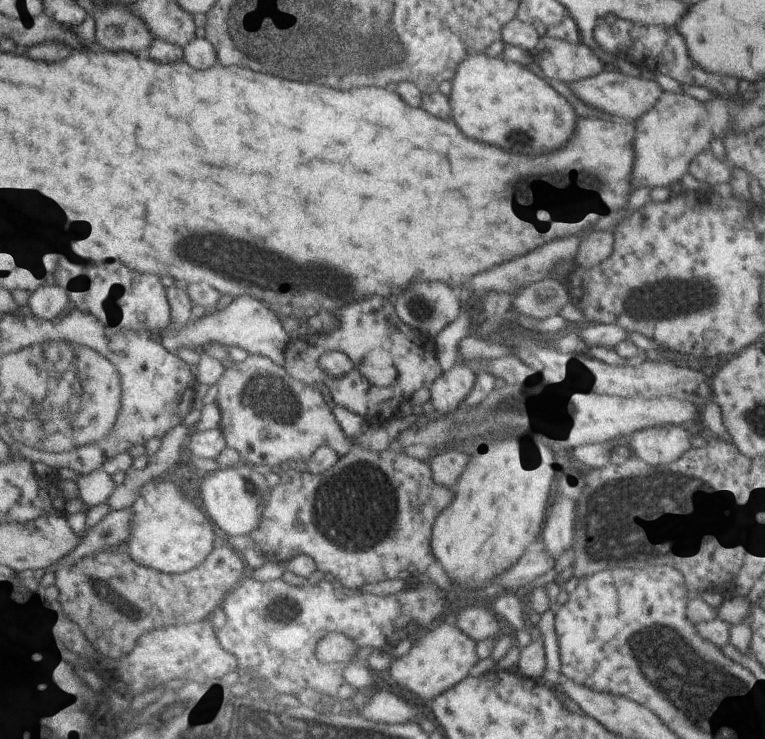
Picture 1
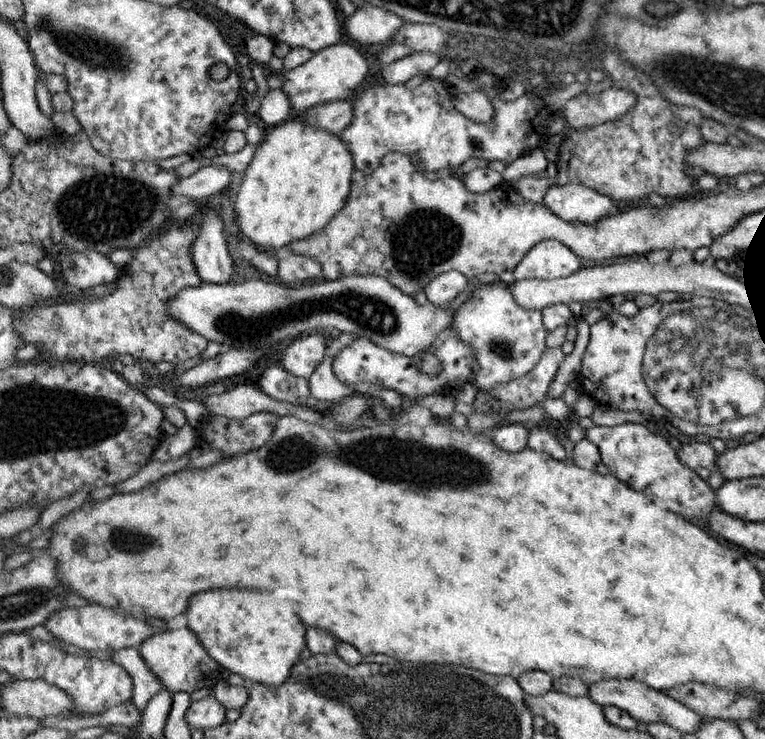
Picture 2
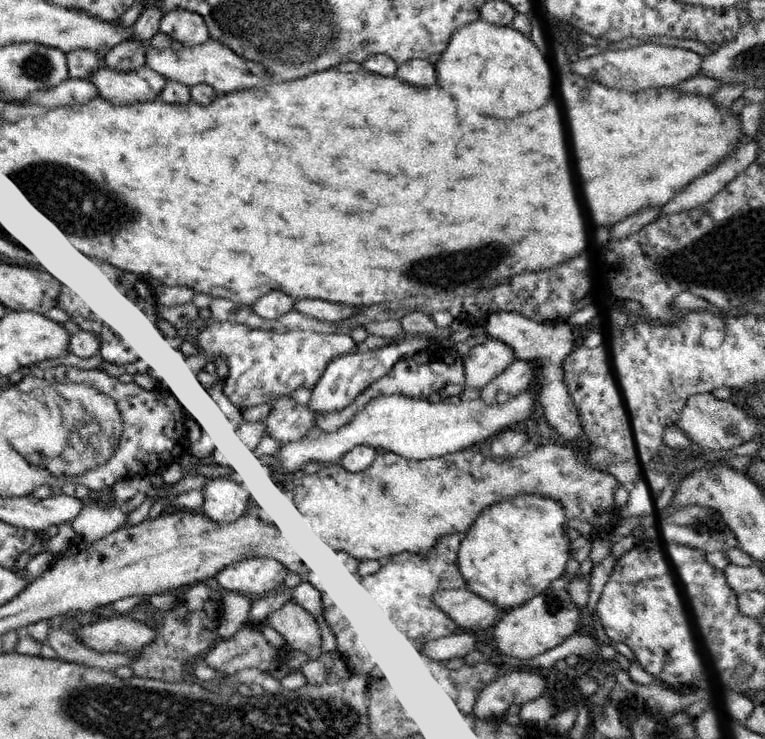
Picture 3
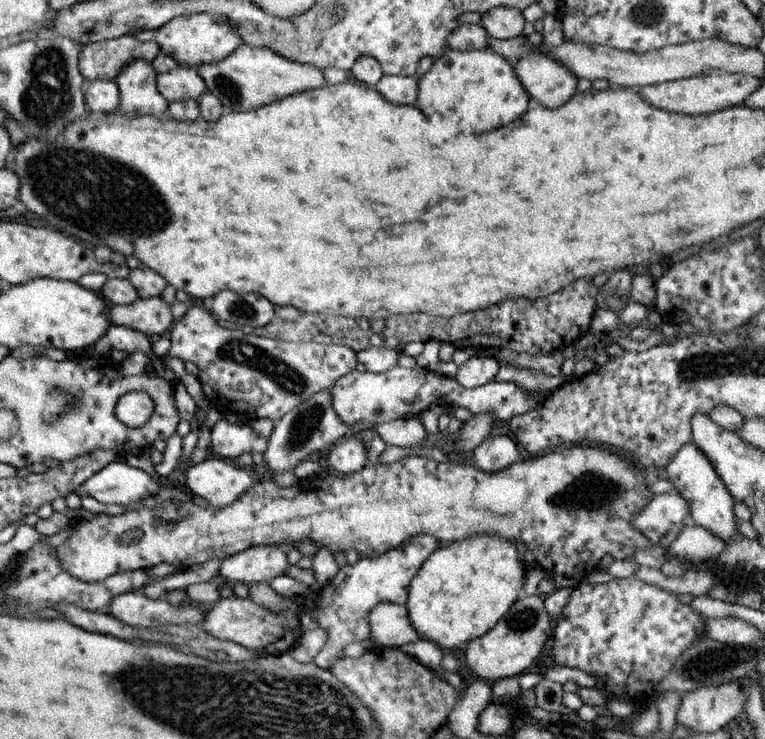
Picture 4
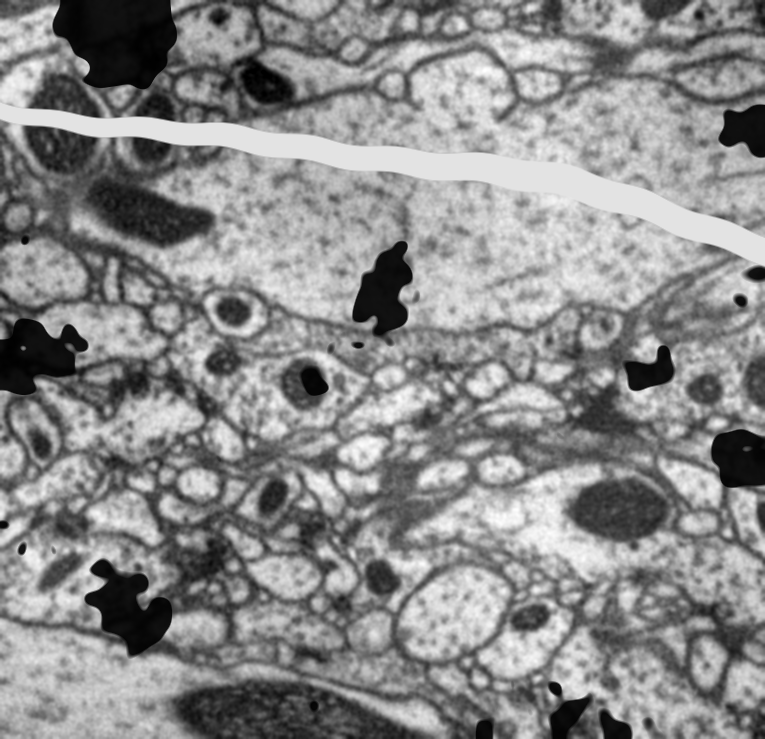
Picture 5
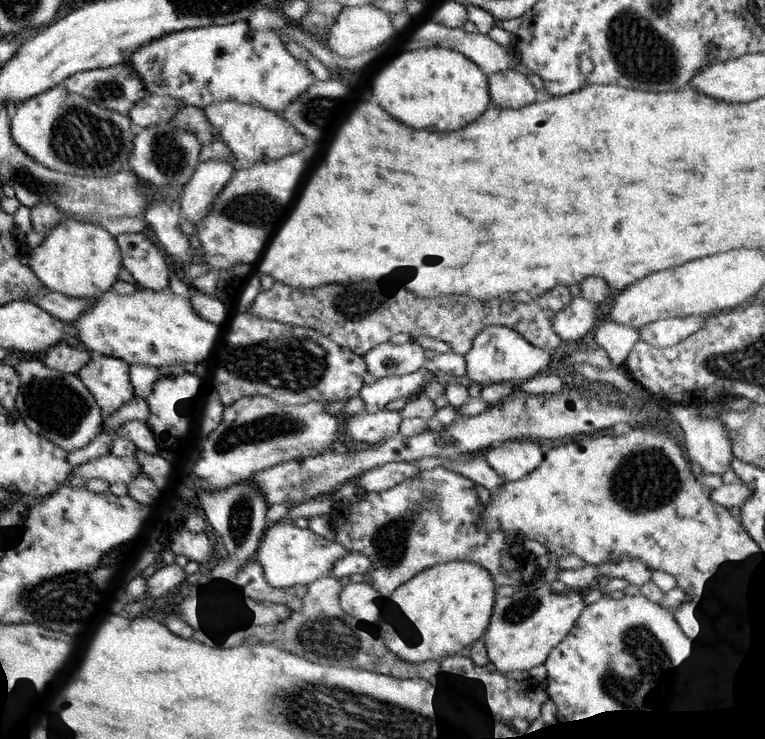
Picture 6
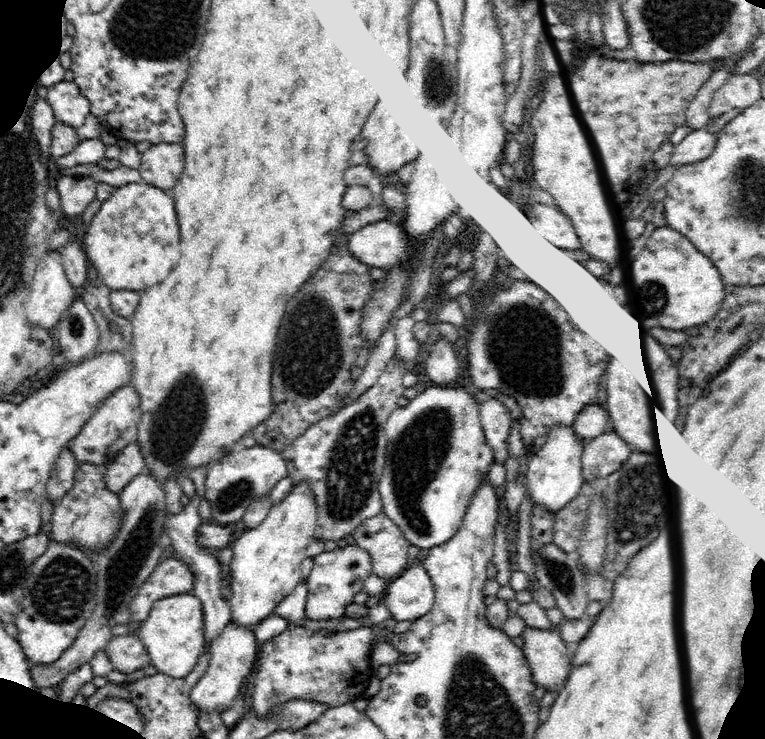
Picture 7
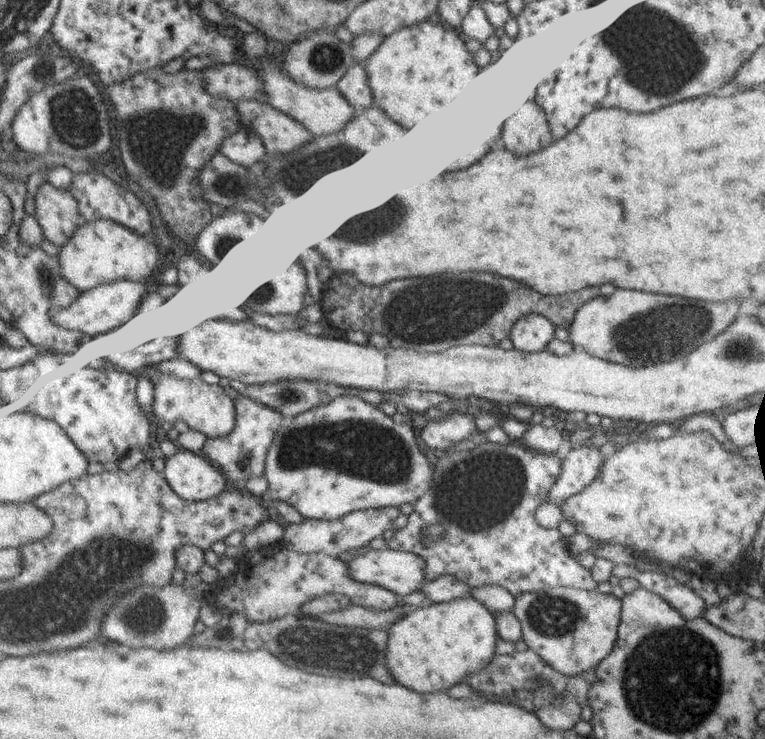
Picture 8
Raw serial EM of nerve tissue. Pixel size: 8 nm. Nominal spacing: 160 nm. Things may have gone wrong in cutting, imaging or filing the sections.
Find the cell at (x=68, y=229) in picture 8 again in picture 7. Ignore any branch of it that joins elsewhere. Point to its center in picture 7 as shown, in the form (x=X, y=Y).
(x=128, y=655)

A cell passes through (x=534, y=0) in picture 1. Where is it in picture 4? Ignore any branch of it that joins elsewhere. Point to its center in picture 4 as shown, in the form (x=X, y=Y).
(x=505, y=23)

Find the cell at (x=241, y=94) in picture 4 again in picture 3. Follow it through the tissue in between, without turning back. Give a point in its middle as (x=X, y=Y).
(x=213, y=64)

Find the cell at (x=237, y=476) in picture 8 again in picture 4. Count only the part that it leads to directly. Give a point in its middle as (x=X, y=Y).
(x=230, y=440)

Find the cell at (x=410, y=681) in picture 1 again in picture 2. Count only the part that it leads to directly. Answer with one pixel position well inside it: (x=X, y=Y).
(x=333, y=74)

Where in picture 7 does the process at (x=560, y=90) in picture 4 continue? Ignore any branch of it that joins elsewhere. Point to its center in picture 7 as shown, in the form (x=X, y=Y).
(x=161, y=166)

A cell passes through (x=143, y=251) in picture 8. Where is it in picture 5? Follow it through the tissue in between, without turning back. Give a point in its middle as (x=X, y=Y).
(x=33, y=271)

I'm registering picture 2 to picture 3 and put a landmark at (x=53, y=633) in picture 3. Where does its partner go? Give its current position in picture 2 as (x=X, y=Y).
(x=739, y=166)

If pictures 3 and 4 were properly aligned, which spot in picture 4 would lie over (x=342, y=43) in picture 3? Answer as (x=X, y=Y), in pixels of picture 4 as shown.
(x=346, y=50)

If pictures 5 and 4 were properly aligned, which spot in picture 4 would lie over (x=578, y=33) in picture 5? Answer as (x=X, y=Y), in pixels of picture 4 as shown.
(x=574, y=42)

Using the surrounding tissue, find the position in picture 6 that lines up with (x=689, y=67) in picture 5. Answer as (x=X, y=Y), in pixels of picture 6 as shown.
(x=675, y=75)

